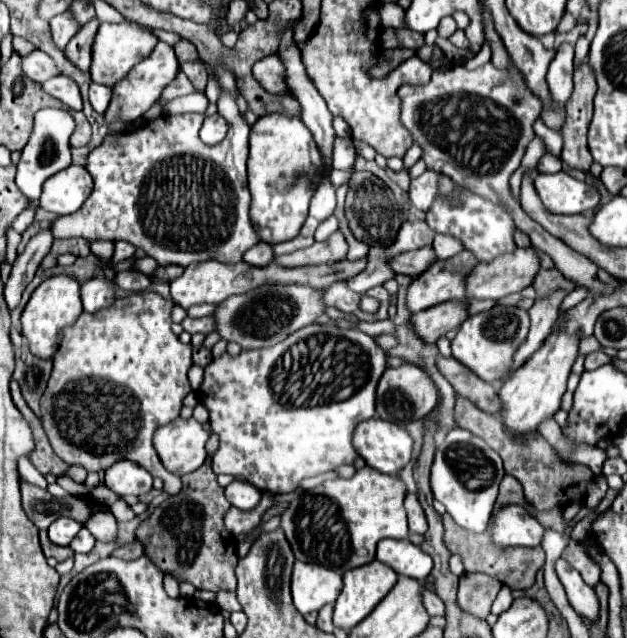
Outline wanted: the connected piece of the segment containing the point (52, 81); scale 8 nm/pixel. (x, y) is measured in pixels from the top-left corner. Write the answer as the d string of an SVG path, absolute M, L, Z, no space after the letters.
M55 76L55 78L49 78L49 82L45 82L45 84L41 84L41 88L47 92L47 94L51 94L51 96L55 96L57 100L61 100L67 108L71 108L71 110L81 110L81 94L79 94L79 88L77 88L77 84L71 80L71 78L67 78L67 76Z

